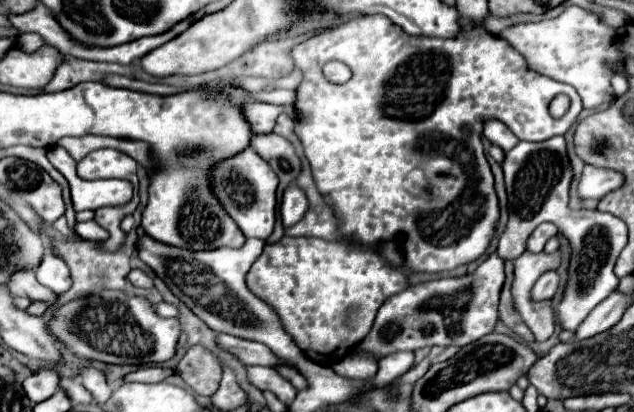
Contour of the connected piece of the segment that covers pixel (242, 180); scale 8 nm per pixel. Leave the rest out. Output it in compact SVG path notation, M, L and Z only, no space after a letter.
M252 147L234 155L232 159L218 163L212 171L212 191L218 195L228 215L236 221L246 237L270 237L276 221L276 187L278 177L268 167L268 163L256 151L252 151Z

